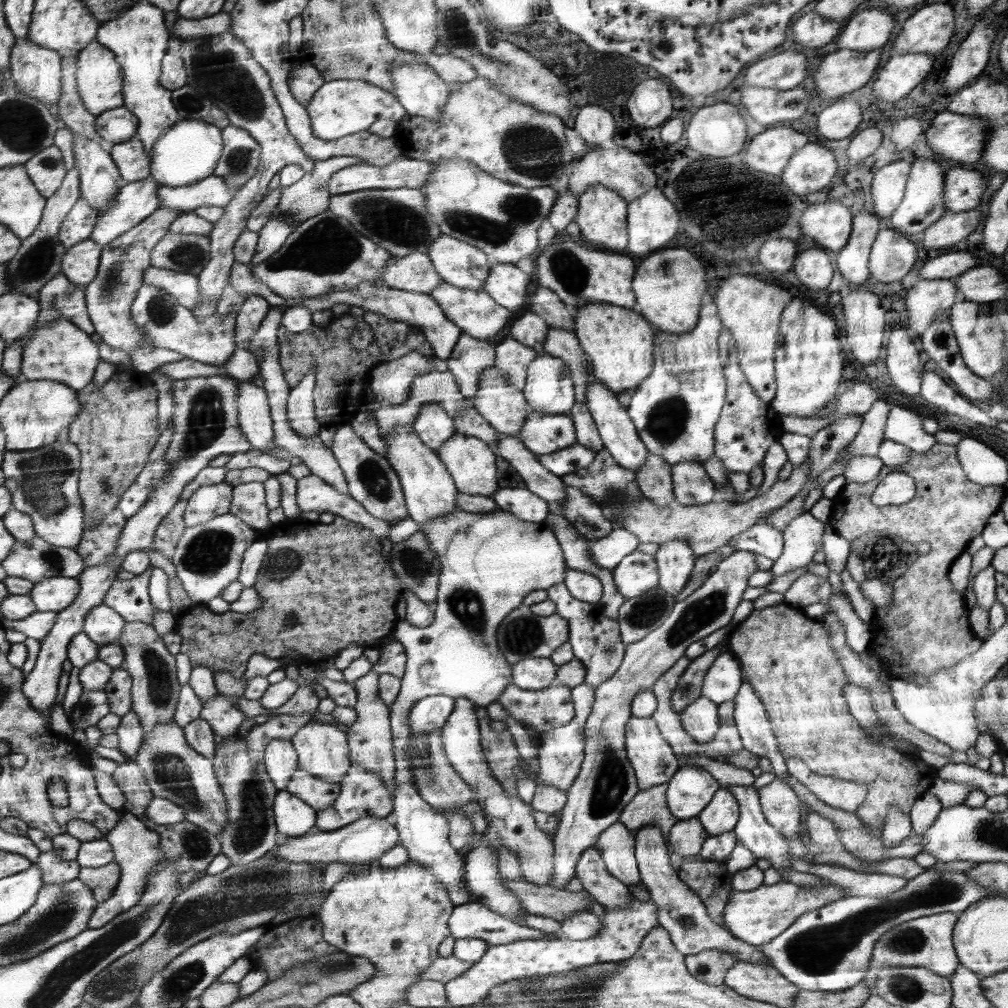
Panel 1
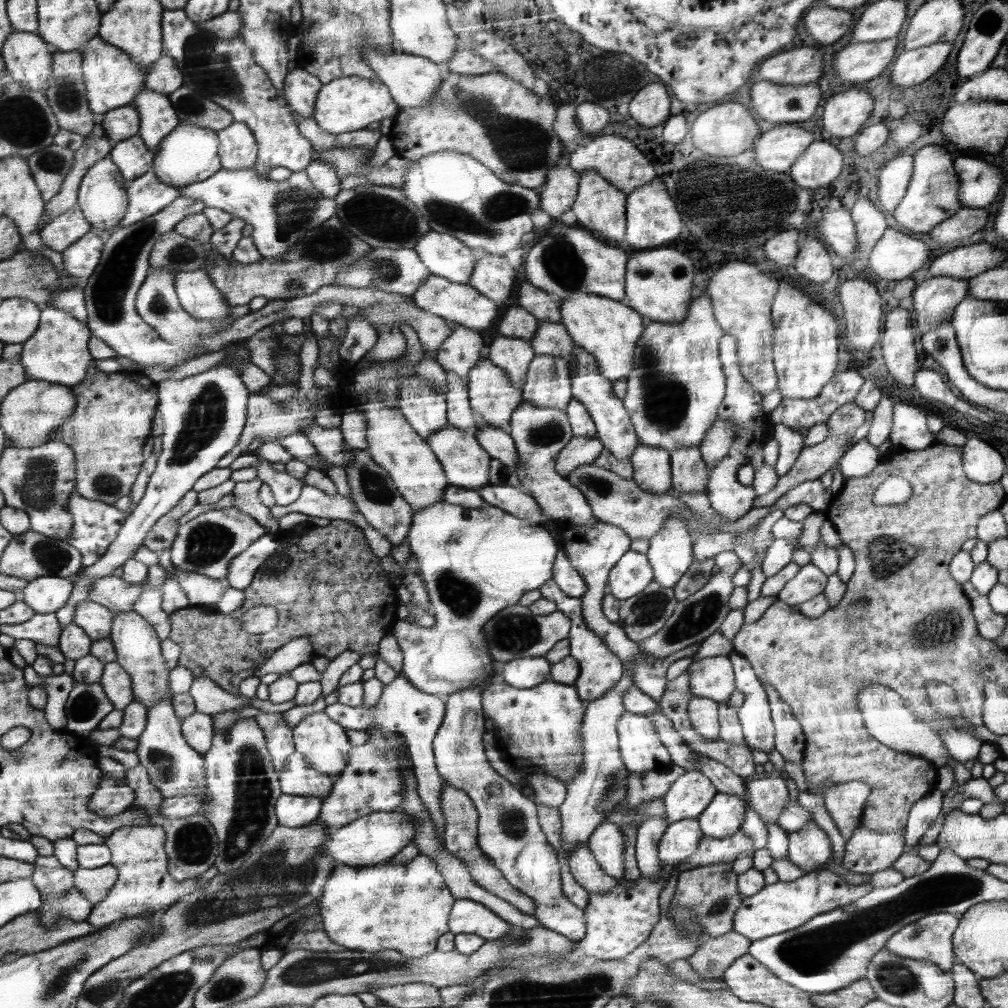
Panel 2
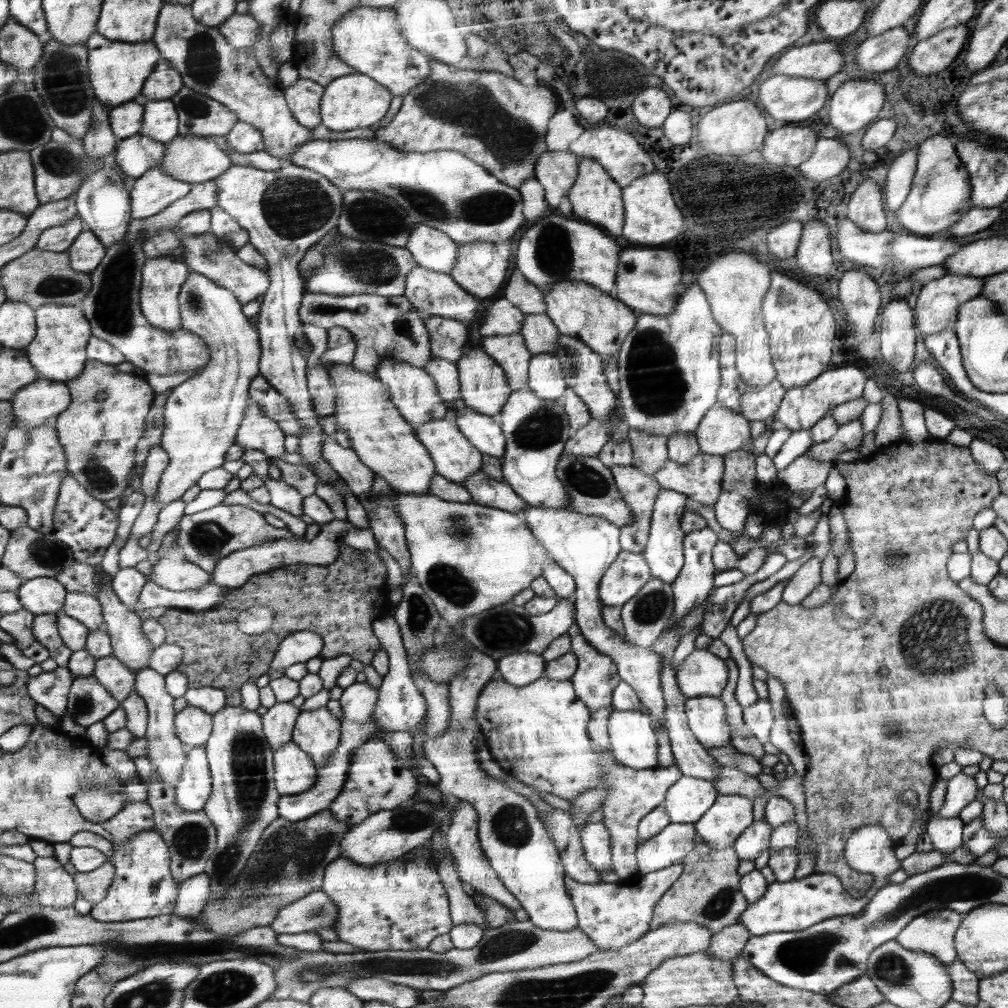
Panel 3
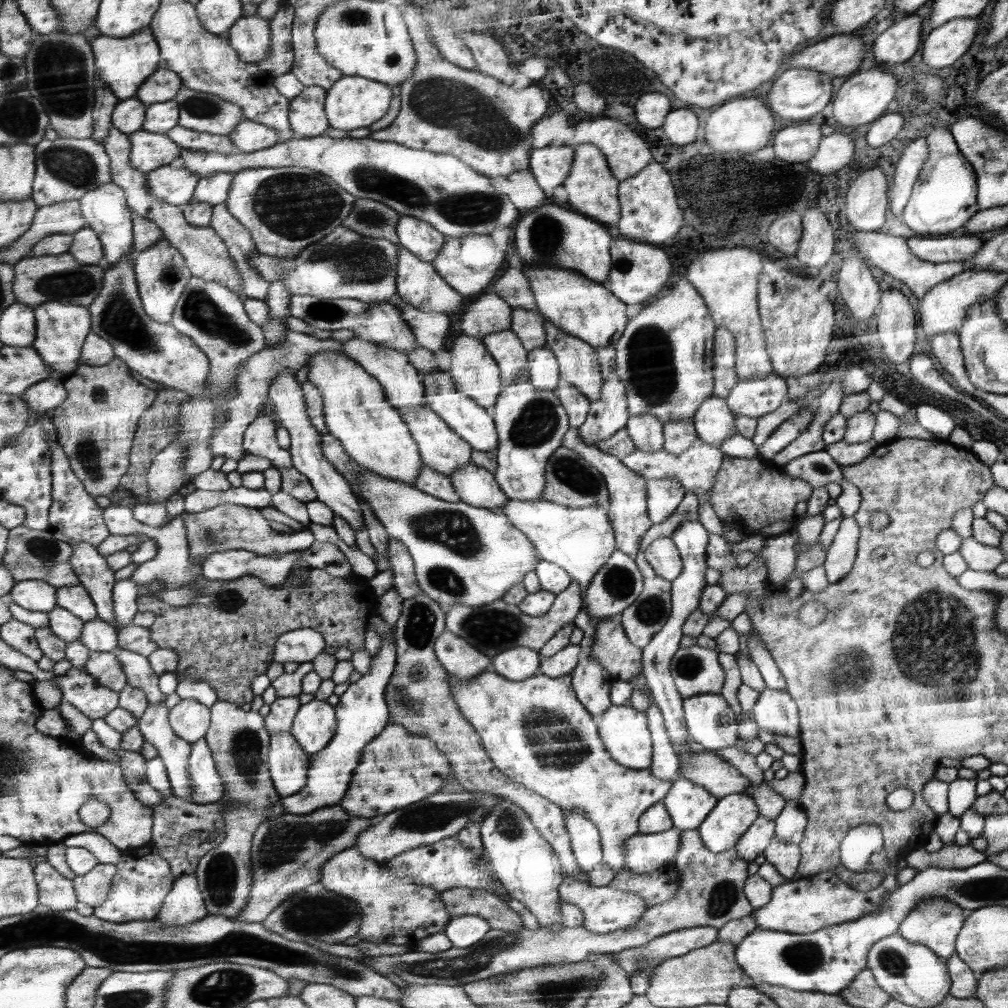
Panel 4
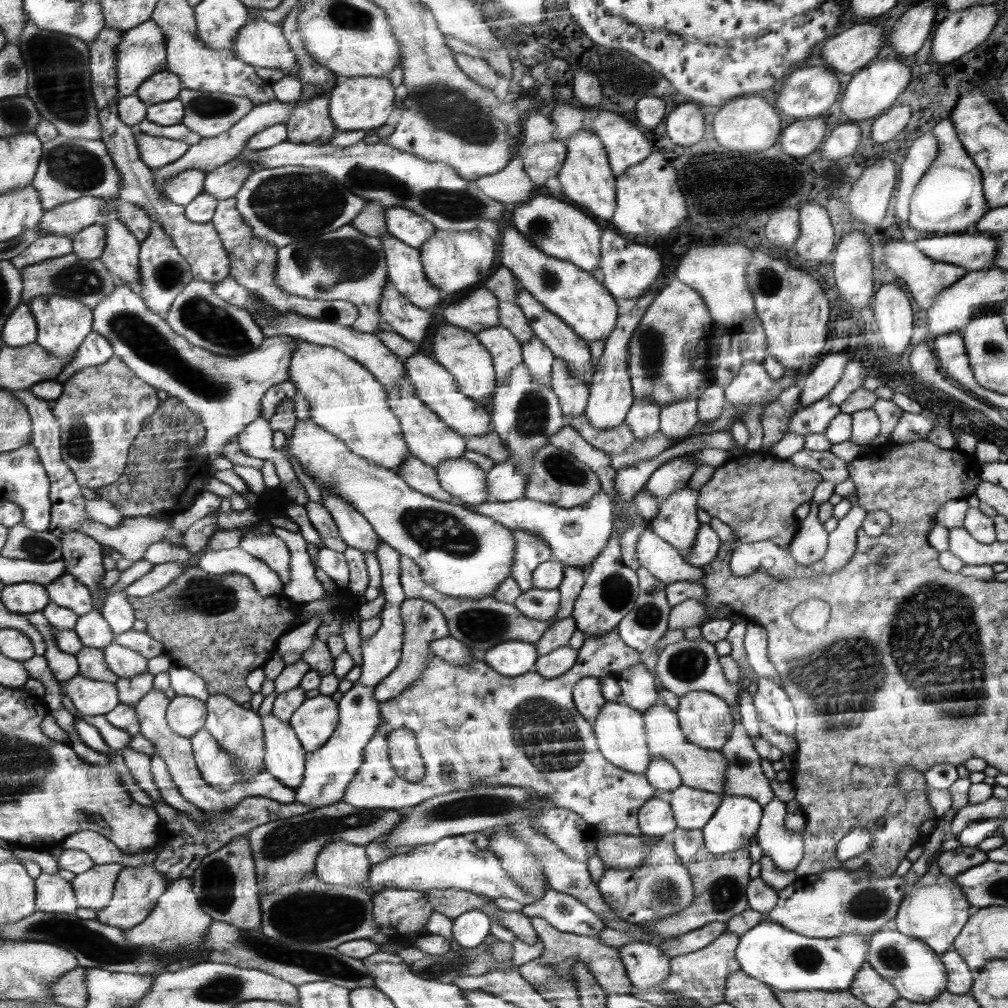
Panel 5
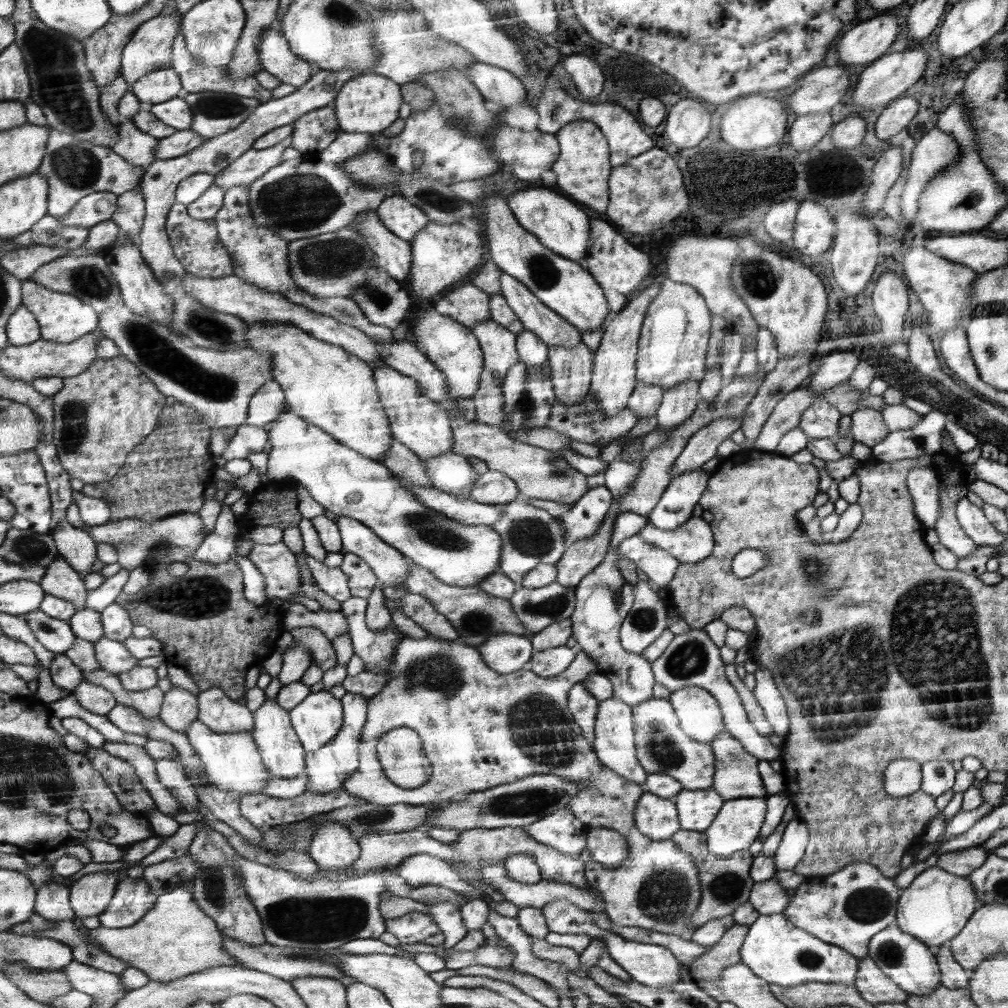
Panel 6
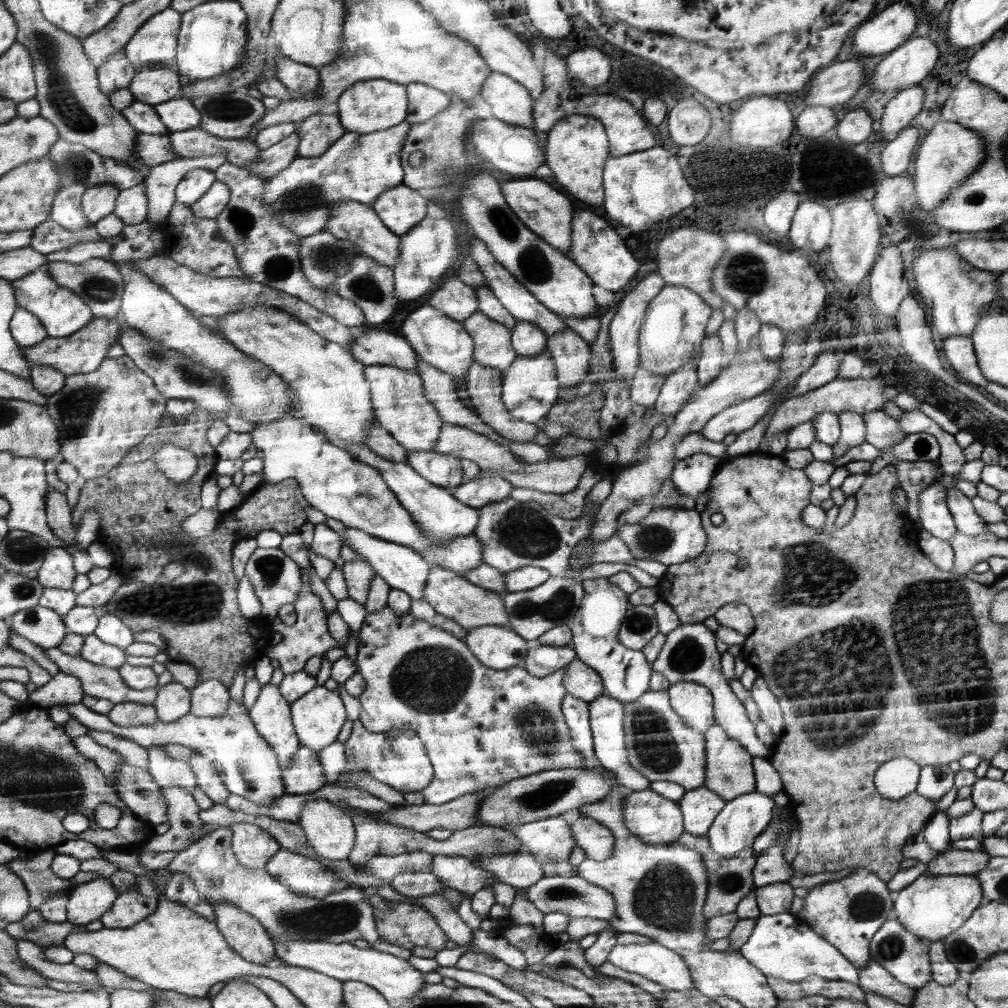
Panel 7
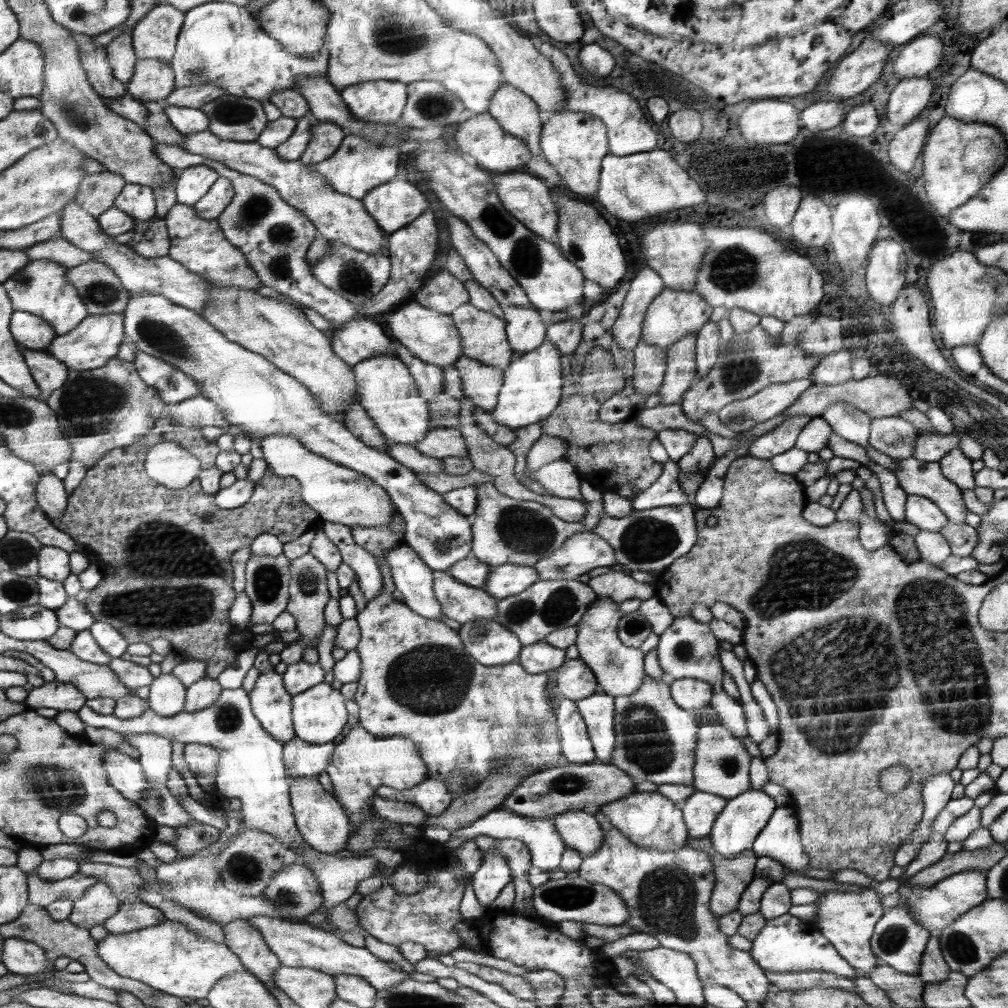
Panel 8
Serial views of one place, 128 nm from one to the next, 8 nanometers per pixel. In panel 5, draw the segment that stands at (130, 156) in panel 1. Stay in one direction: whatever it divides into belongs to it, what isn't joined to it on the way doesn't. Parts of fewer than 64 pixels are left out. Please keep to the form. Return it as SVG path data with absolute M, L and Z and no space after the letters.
M139 131L139 148L142 154L142 160L153 169L164 168L173 164L191 148L190 142L179 139L151 136L146 132Z

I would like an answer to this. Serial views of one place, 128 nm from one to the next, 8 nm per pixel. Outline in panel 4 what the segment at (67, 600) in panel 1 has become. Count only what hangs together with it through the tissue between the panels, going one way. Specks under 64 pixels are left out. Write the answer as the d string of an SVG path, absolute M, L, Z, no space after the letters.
M28 579L18 583L11 599L32 611L53 612L59 608L58 587L42 579Z

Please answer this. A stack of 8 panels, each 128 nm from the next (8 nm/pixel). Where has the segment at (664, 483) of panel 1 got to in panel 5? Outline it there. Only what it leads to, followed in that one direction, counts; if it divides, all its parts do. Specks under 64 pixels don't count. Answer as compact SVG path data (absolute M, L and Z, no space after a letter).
M635 400L630 408L625 422L638 440L654 436L660 428L661 406L650 400Z

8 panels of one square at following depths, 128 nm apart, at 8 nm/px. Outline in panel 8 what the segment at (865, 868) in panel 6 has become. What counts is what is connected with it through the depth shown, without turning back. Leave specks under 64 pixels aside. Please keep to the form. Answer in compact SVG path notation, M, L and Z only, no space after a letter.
M860 888L862 889L860 892L830 890L830 892L822 893L815 902L818 906L818 920L814 927L825 935L825 938L833 944L844 960L854 968L860 969L864 974L868 974L878 966L871 950L870 940L877 922L885 913L882 905L883 896L874 888Z

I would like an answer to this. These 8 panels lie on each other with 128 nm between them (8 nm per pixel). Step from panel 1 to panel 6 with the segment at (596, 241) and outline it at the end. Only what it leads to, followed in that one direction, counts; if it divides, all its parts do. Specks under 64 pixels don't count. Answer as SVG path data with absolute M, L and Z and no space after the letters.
M578 120L570 122L555 134L560 145L560 155L552 164L552 172L557 176L557 184L568 196L576 201L584 202L592 210L606 212L608 206L608 179L614 166L609 161L610 154L608 139L602 134L601 128L594 122Z

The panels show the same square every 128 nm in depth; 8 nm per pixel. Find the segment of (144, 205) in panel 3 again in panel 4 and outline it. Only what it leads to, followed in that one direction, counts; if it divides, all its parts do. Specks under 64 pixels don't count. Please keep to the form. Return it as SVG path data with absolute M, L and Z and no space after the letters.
M179 165L162 166L148 173L150 192L168 204L187 206L197 192L201 178Z

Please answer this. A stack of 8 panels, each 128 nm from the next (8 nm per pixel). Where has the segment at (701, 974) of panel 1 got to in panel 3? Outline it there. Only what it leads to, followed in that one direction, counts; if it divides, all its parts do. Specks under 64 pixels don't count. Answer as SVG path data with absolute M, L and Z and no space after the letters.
M739 921L737 924L726 926L726 929L713 934L712 944L705 954L712 959L733 962L743 952L750 938L750 932Z

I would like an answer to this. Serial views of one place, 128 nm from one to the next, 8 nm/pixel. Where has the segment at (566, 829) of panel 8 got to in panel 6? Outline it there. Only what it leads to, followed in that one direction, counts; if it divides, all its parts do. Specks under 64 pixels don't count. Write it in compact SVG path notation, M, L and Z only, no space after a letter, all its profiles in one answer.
M591 828L587 835L586 849L592 855L592 865L620 867L629 859L627 838L616 830Z

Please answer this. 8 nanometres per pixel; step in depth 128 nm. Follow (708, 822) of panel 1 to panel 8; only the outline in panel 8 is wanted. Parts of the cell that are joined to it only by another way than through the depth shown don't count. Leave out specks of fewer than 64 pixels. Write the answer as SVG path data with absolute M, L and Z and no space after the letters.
M750 789L738 797L728 799L726 807L720 812L714 822L712 831L708 836L713 850L716 850L725 858L737 857L738 854L745 853L753 848L754 840L764 829L772 814L776 811L776 799L770 798L769 794L762 790Z

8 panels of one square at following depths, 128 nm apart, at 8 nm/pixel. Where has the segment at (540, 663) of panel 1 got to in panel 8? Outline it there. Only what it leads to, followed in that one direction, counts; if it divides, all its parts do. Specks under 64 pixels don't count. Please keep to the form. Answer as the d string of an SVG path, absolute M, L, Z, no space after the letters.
M479 619L465 623L460 626L458 634L464 648L484 666L517 661L524 648L518 635L496 620Z

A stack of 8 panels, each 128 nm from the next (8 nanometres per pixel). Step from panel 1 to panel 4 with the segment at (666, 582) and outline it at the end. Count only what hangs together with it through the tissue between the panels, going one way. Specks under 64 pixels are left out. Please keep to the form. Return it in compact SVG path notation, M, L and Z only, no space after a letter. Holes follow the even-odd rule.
M671 479L647 480L647 511L652 524L664 522L685 495L685 489ZM669 535L658 537L654 542L651 542L644 554L650 566L662 578L673 582L682 573L682 557Z

